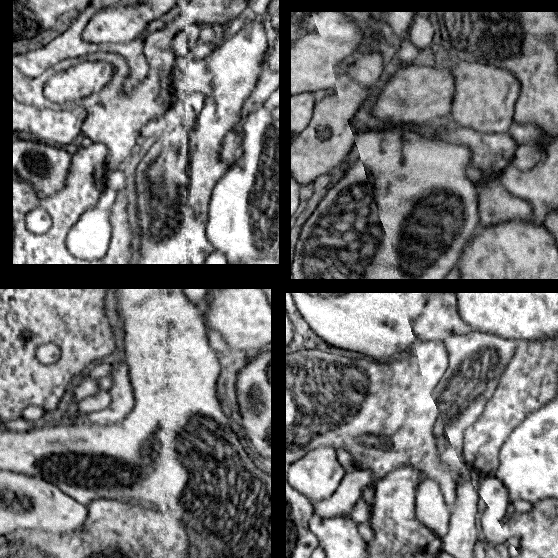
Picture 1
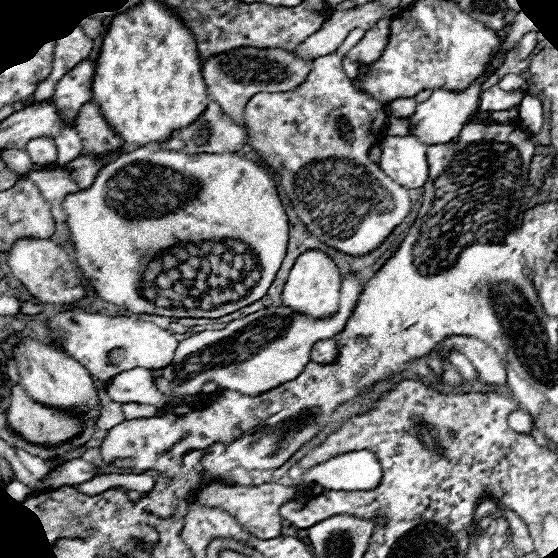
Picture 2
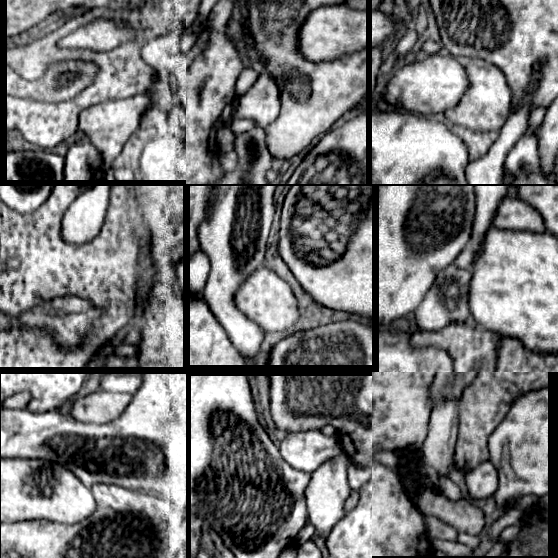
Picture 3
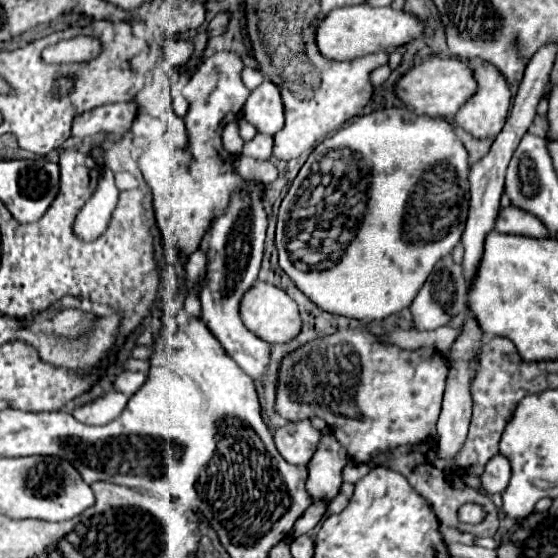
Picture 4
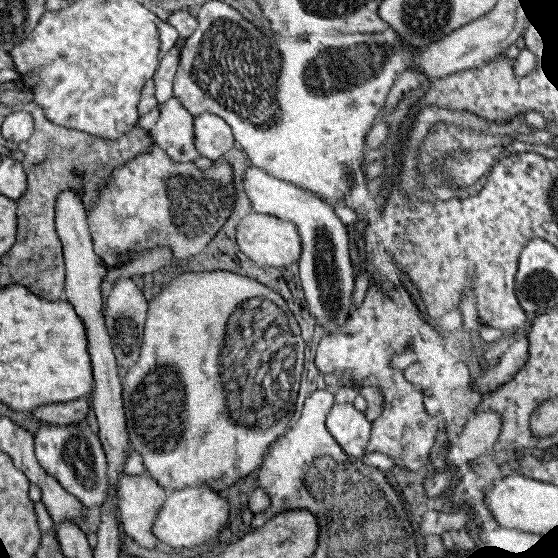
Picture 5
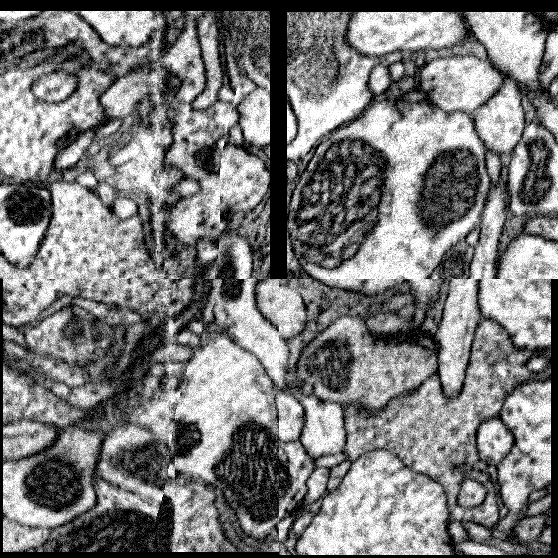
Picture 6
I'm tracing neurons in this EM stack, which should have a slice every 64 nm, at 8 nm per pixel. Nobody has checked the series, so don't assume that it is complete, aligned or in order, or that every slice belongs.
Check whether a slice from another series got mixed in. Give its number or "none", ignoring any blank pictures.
none

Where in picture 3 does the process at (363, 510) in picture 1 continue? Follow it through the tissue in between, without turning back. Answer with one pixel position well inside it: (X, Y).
(358, 474)

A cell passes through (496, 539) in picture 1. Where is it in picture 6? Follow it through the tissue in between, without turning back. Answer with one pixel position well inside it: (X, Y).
(494, 444)

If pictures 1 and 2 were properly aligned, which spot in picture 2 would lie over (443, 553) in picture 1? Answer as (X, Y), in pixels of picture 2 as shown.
(401, 11)

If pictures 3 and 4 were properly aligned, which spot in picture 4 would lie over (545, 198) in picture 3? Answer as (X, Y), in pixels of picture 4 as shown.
(539, 199)

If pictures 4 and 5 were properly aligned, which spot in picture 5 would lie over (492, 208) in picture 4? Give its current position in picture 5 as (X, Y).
(103, 418)

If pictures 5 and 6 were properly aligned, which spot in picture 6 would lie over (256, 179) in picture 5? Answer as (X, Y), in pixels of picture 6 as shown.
(273, 361)

